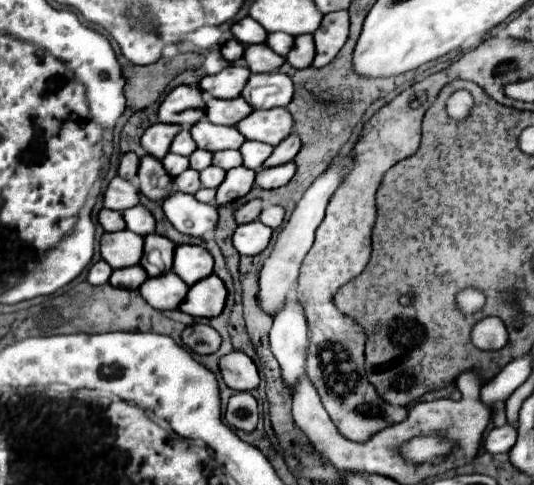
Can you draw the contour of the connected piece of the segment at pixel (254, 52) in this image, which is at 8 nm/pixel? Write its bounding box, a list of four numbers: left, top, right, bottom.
[243,43,285,73]

